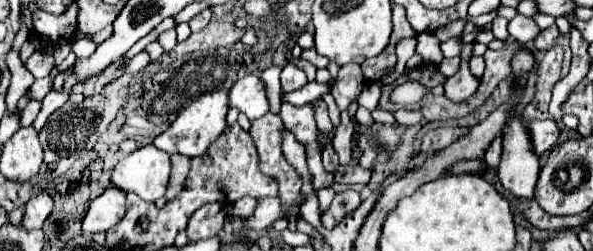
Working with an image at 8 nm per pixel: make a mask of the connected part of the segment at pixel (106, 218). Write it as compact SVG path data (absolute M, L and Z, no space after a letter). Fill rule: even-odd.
M107 187L103 195L89 203L87 215L83 219L83 231L91 235L107 231L113 225L117 225L117 221L121 221L125 213L127 213L125 193L117 187Z

